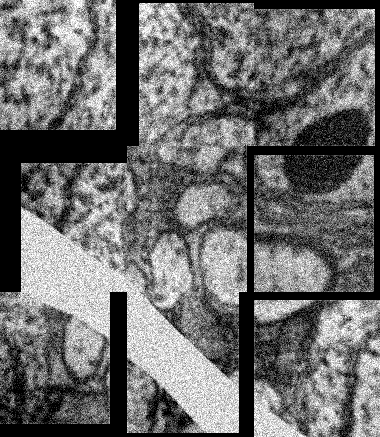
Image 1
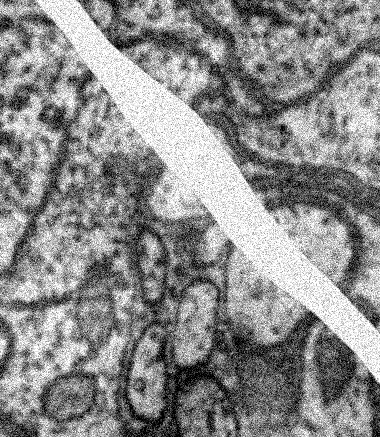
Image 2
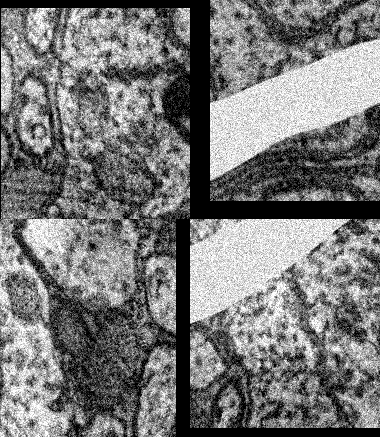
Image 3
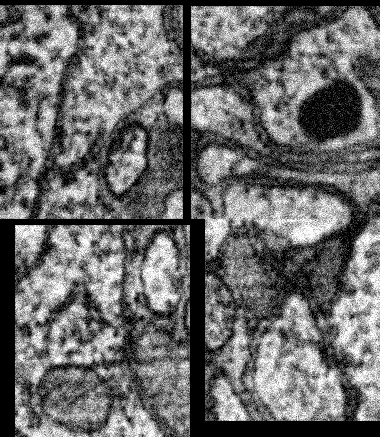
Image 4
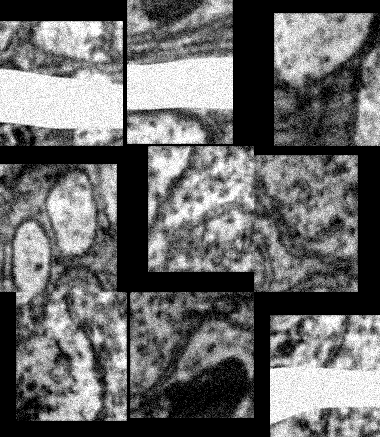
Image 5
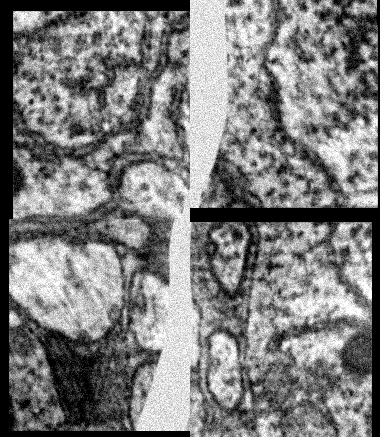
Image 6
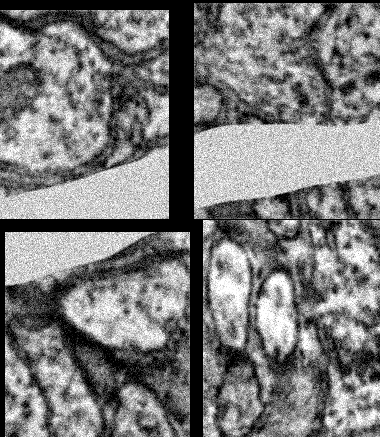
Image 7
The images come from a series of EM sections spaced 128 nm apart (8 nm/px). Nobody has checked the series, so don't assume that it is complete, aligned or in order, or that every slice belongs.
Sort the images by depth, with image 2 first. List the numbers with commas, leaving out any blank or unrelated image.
2, 3, 6, 5, 1, 4, 7

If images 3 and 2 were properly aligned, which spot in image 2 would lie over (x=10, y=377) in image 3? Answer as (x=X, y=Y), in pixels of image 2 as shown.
(x=355, y=398)

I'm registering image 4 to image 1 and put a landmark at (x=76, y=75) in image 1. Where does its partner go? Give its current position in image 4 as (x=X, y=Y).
(x=67, y=87)

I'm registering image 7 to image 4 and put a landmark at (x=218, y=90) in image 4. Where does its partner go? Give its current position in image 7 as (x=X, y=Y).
(x=151, y=101)

